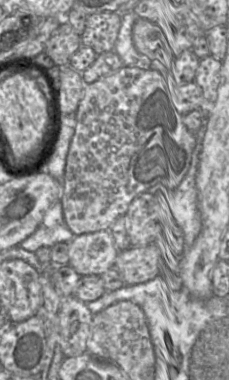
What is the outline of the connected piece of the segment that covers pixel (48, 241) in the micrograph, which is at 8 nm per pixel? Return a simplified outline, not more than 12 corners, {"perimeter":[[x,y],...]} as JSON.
{"perimeter":[[61,202],[44,214],[19,246],[35,252],[75,235],[64,221]]}

